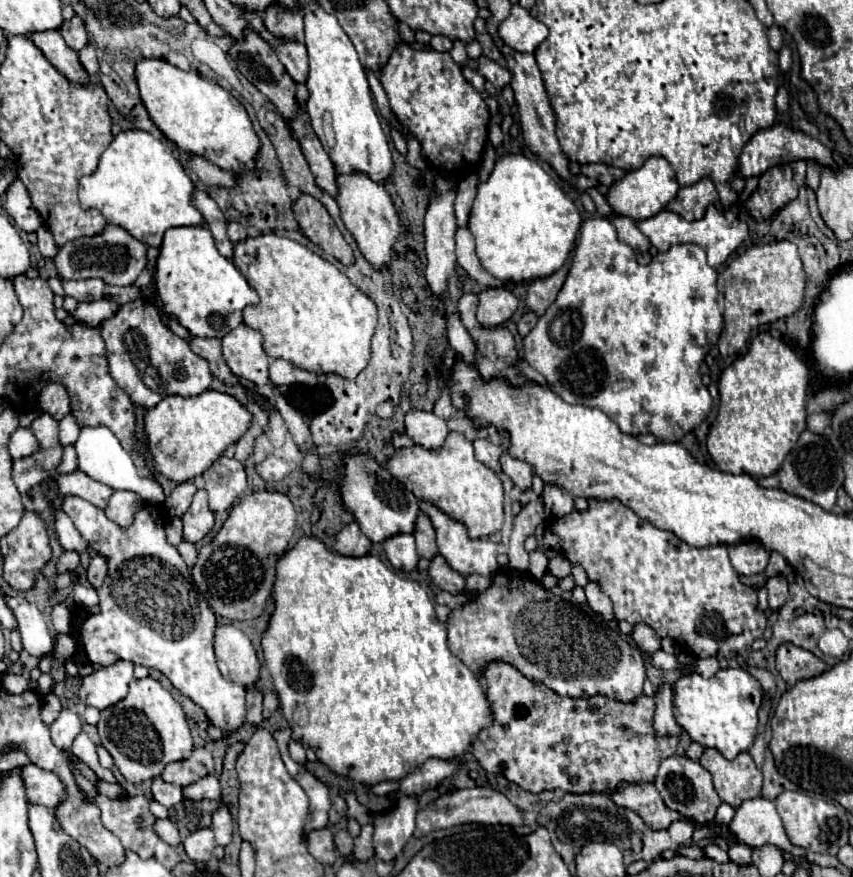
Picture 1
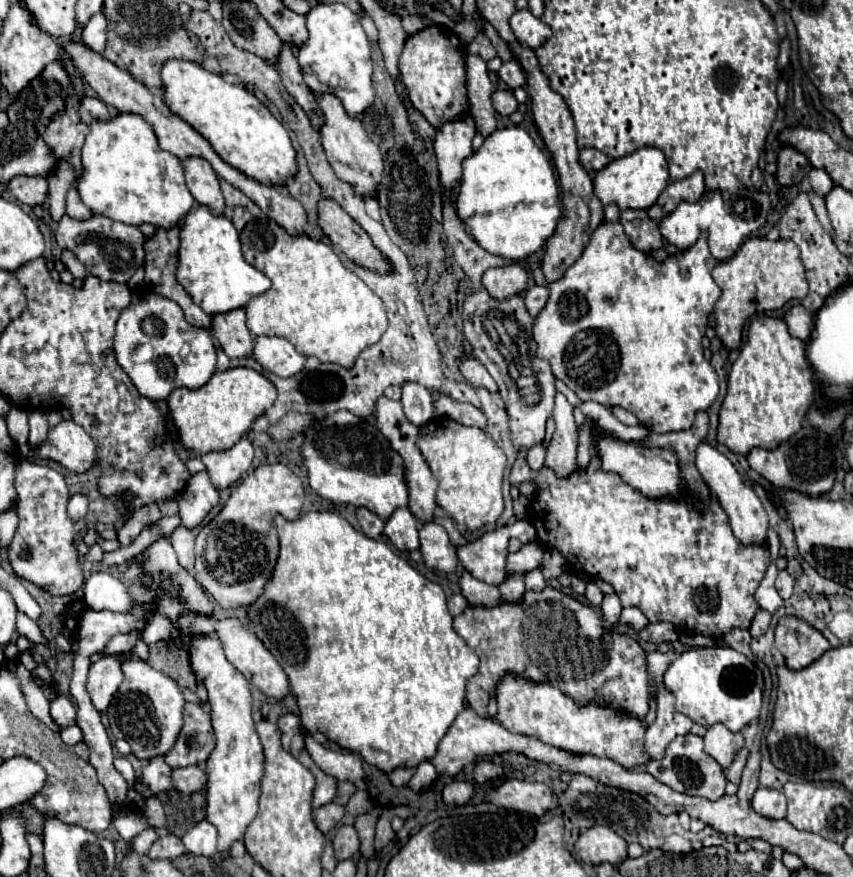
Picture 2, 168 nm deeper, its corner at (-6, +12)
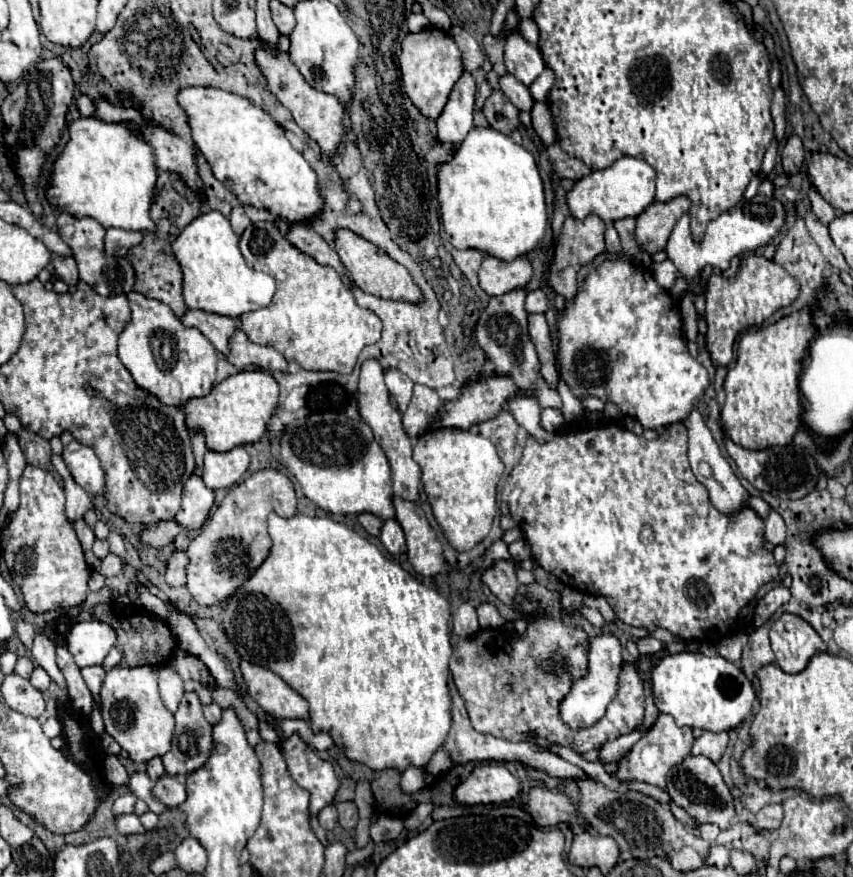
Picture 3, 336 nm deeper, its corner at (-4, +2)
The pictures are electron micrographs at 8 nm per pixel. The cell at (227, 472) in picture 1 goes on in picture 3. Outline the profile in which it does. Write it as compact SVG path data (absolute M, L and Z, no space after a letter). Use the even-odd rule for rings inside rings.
M237 446L229 452L207 452L205 454L205 486L211 490L231 488L241 482L243 474L249 468L249 454L243 446Z

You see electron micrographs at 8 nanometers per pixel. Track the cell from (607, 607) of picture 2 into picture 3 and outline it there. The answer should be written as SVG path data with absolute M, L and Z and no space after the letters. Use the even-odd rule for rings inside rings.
M605 632L599 638L591 640L587 678L577 680L573 684L571 692L561 702L561 718L565 724L569 724L573 730L579 730L579 728L595 724L605 714L607 704L613 700L613 696L617 692L617 676L621 672L621 662L623 662L621 644L611 632Z

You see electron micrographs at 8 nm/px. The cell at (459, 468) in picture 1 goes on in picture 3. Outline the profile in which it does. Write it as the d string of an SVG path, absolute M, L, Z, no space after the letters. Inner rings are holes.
M437 428L423 434L413 448L413 458L421 466L423 490L433 514L443 528L449 544L463 552L479 544L491 530L497 514L497 482L503 474L503 462L491 440L459 428Z

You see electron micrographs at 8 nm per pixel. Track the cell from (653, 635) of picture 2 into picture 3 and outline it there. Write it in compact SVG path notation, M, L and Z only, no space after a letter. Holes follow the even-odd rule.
M639 638L637 640L637 648L645 656L645 654L655 654L655 652L663 650L665 644L661 640L657 640L657 638Z

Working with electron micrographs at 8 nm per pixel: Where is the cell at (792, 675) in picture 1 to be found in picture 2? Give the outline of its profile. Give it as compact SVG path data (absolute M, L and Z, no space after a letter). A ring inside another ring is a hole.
M783 616L775 628L775 646L777 650L783 654L787 668L791 670L801 670L805 666L809 666L811 662L815 662L823 652L827 652L831 648L831 644L827 642L827 638L815 630L811 624L807 624L805 620L797 618L797 616Z

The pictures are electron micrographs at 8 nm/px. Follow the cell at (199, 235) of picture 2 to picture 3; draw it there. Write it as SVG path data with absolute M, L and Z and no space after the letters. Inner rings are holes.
M215 210L197 216L173 242L173 254L183 270L183 296L191 310L205 310L229 318L267 306L277 290L269 274L255 272L245 264L239 250L239 236L231 230L229 220Z

